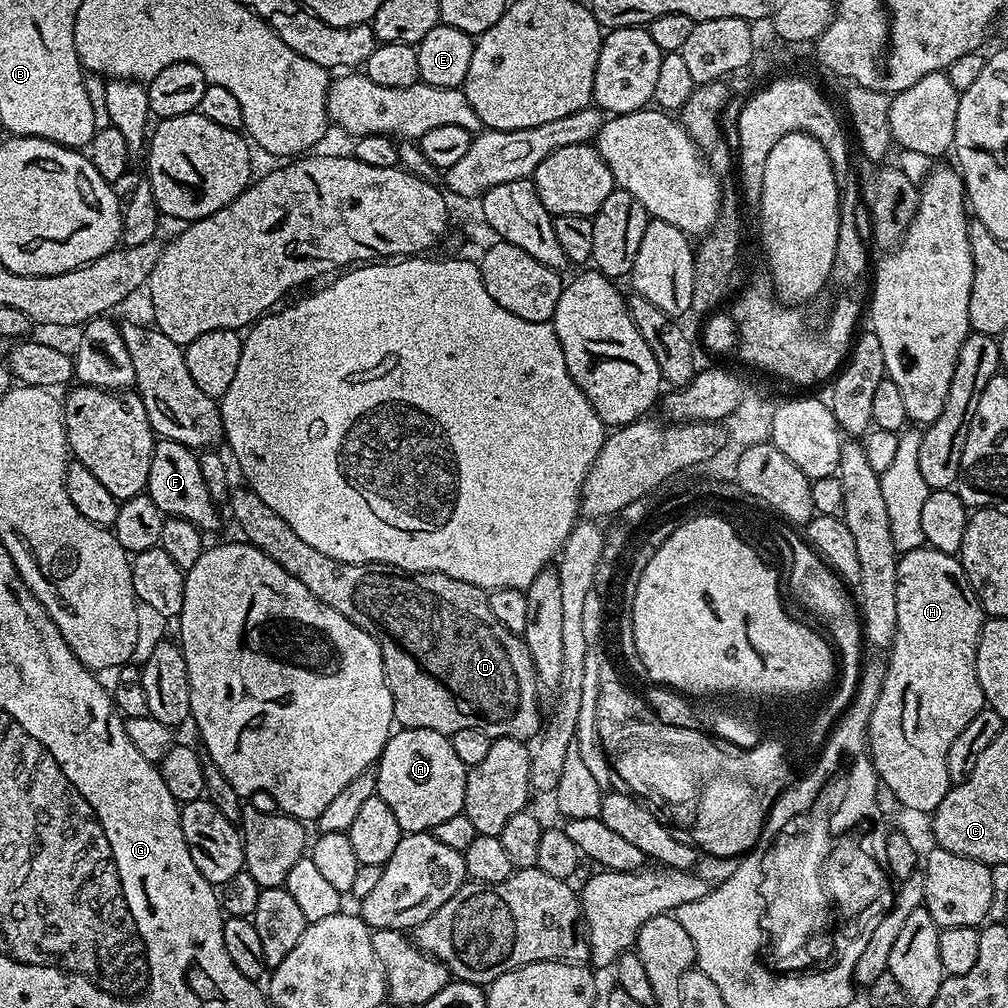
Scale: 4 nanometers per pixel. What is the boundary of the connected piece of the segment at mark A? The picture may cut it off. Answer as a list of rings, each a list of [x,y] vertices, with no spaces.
[[[400,728],[389,736],[374,768],[376,795],[394,810],[401,833],[432,832],[446,818],[464,811],[468,769],[454,754],[451,739],[445,733],[425,728]]]

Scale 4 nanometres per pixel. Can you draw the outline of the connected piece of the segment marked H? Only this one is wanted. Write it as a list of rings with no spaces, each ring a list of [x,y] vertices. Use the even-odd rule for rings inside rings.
[[[923,546],[918,549],[910,550],[903,553],[896,561],[896,633],[892,639],[892,646],[886,656],[888,669],[885,674],[885,681],[882,682],[881,692],[876,697],[876,704],[872,712],[868,715],[868,748],[867,753],[871,757],[873,769],[876,771],[879,783],[888,788],[894,798],[903,806],[911,809],[922,810],[929,814],[935,812],[936,808],[946,798],[949,790],[948,771],[946,770],[946,758],[950,754],[950,745],[953,744],[954,738],[962,734],[966,722],[974,718],[986,707],[982,686],[978,686],[978,674],[976,673],[976,651],[980,641],[980,627],[983,626],[986,617],[984,608],[978,602],[974,590],[964,573],[964,567],[960,565],[959,559],[955,555],[947,552],[940,552],[936,548]]]

